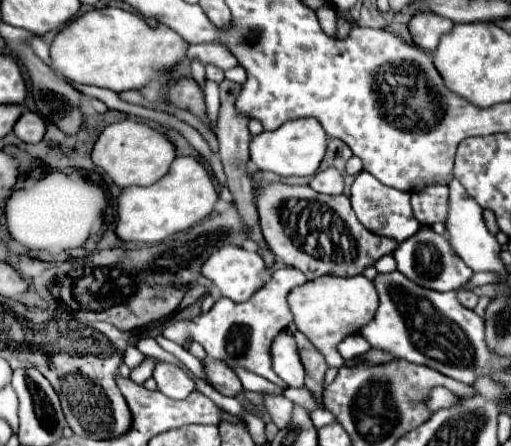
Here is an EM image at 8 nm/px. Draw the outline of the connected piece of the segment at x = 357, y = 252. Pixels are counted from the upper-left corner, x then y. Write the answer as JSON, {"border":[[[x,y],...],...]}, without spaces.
{"border":[[[262,171],[254,173],[254,189],[258,191],[260,229],[268,249],[286,265],[300,269],[308,279],[336,275],[362,275],[366,267],[374,265],[386,253],[394,253],[398,241],[370,233],[354,215],[348,195],[322,195],[308,185],[266,183]]]}

